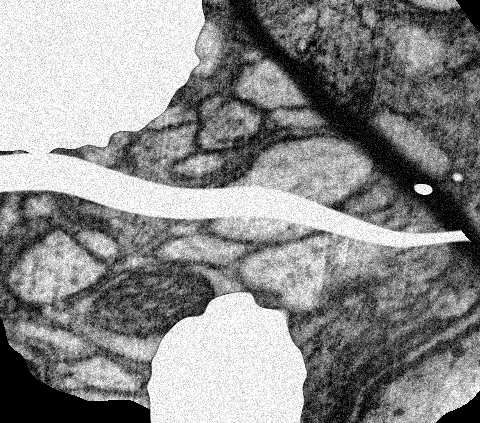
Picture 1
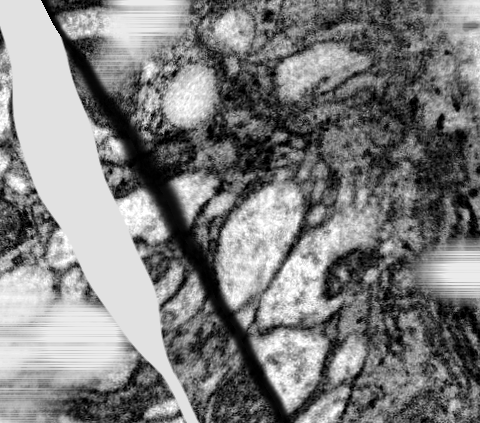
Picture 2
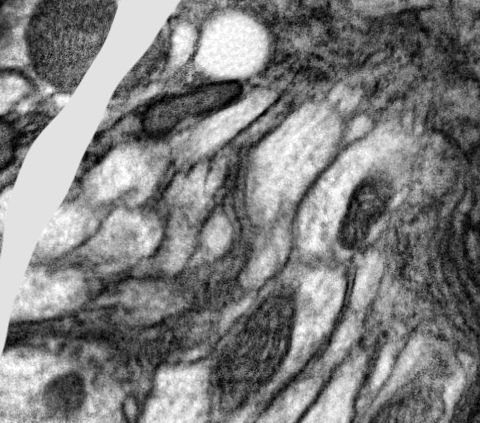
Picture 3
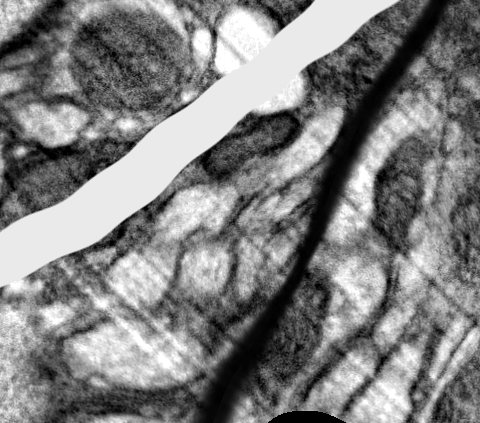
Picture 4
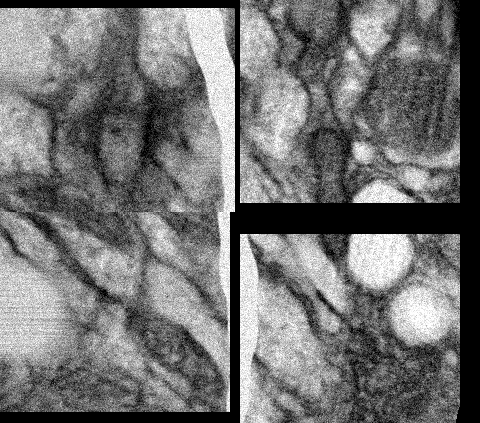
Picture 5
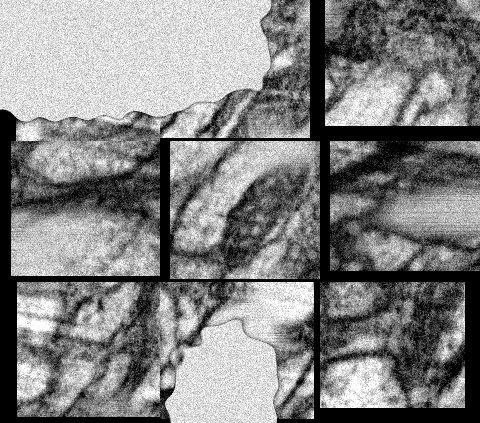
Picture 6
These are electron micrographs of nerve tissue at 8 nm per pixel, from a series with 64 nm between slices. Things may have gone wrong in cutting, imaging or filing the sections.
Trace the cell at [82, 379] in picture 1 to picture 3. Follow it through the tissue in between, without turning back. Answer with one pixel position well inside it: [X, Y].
[283, 413]

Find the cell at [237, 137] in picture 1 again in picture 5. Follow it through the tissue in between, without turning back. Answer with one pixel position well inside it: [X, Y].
[257, 194]

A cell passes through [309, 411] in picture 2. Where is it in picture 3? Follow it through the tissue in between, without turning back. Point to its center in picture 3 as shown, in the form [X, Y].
[342, 344]

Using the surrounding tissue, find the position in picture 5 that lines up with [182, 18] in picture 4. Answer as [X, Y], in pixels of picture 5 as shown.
[448, 168]

